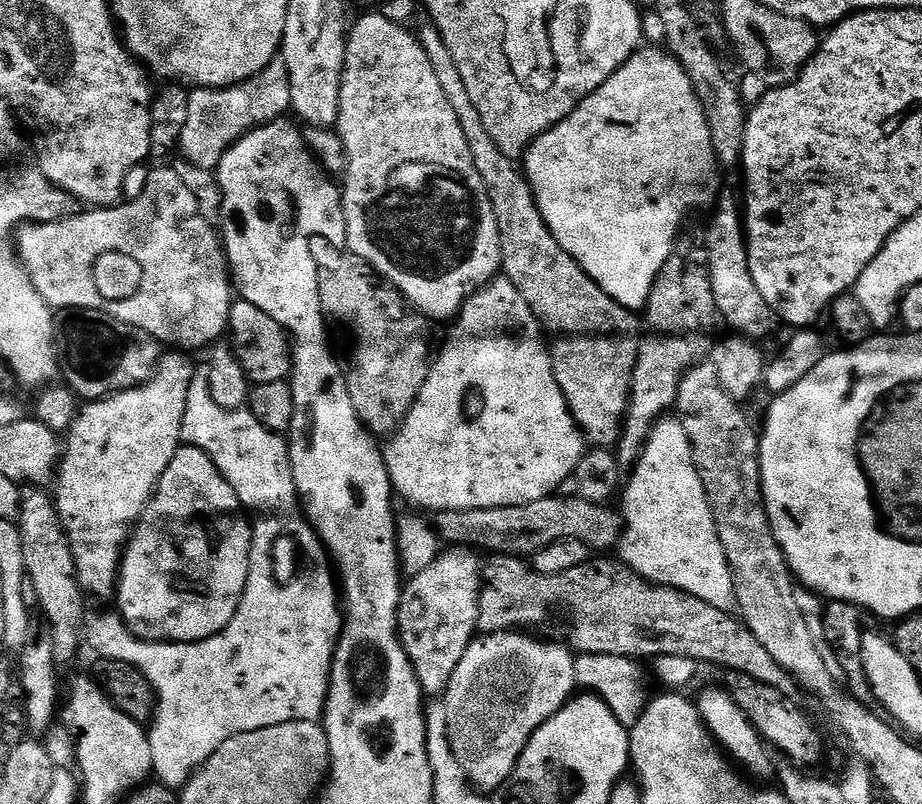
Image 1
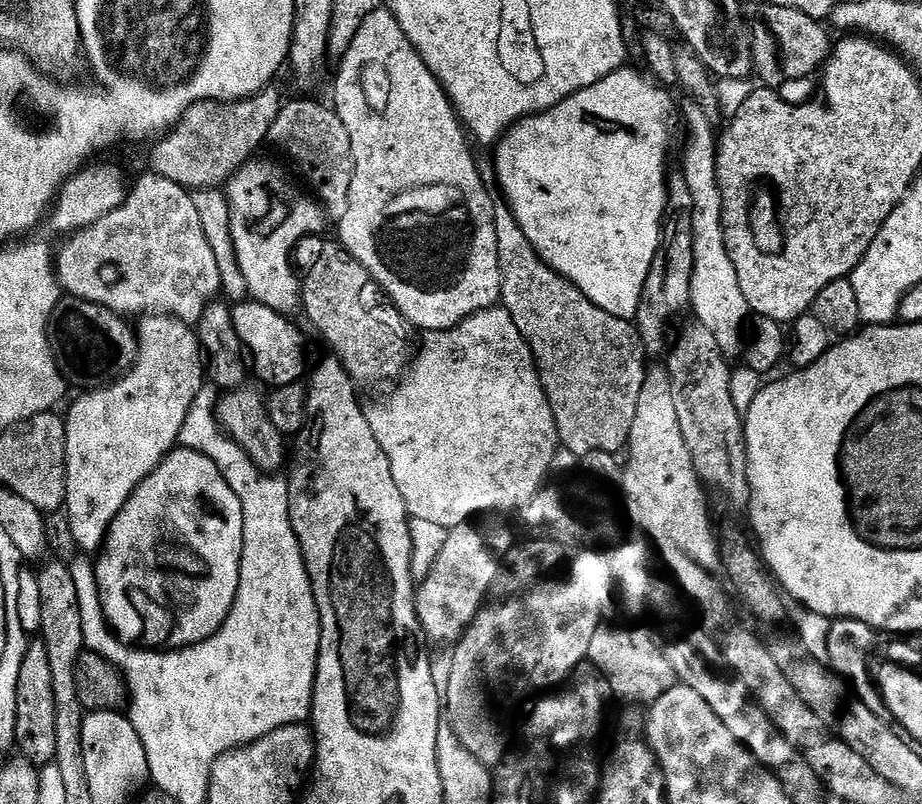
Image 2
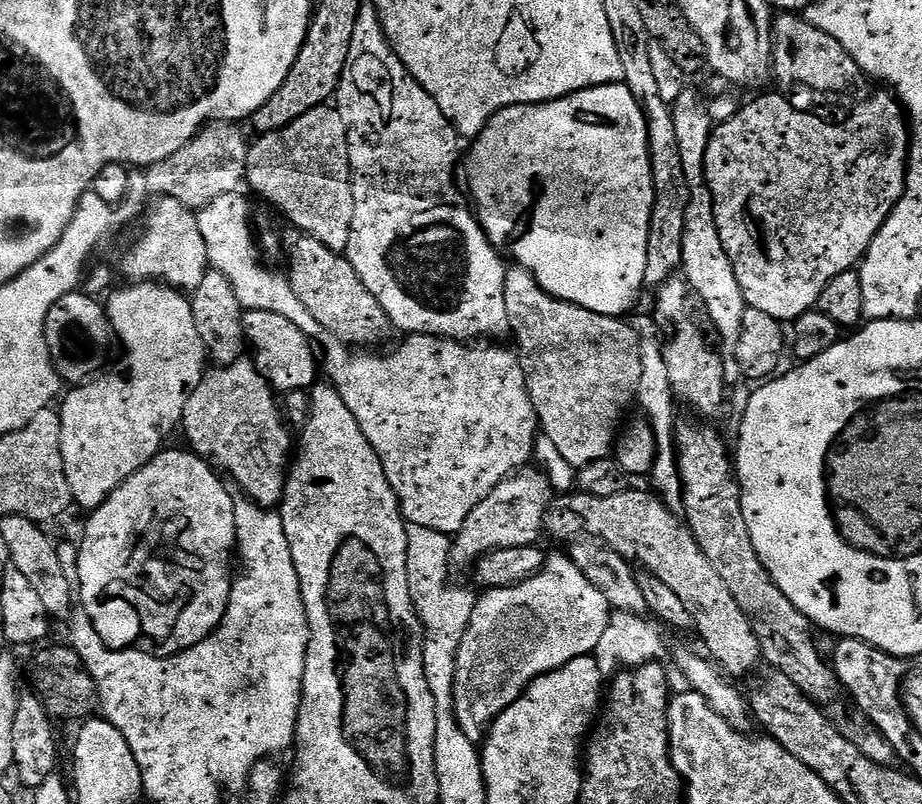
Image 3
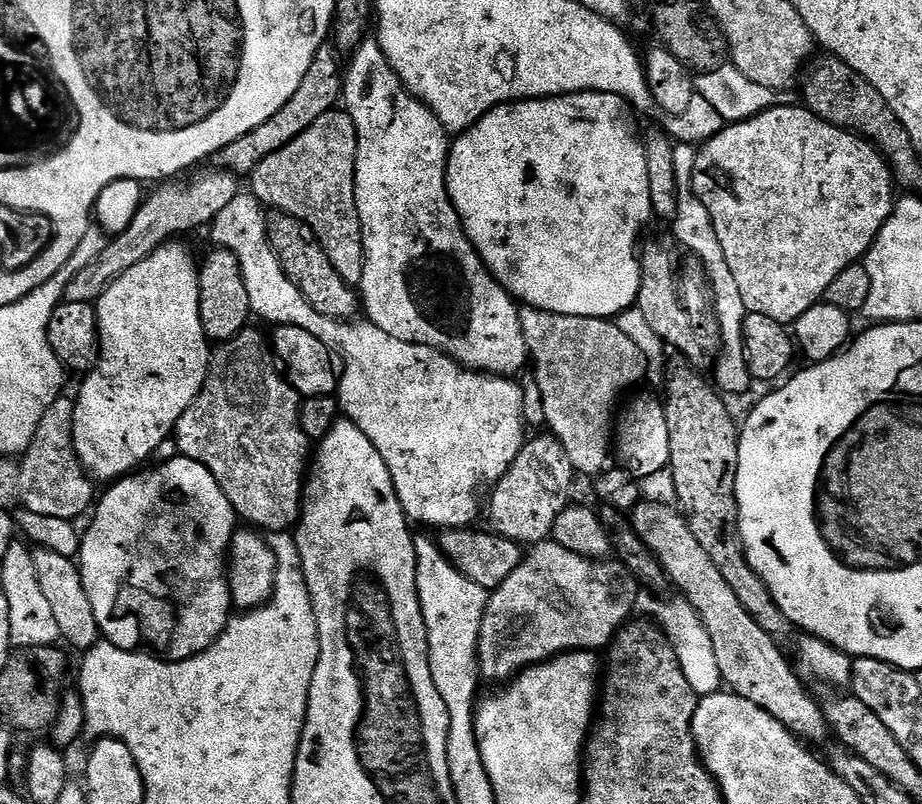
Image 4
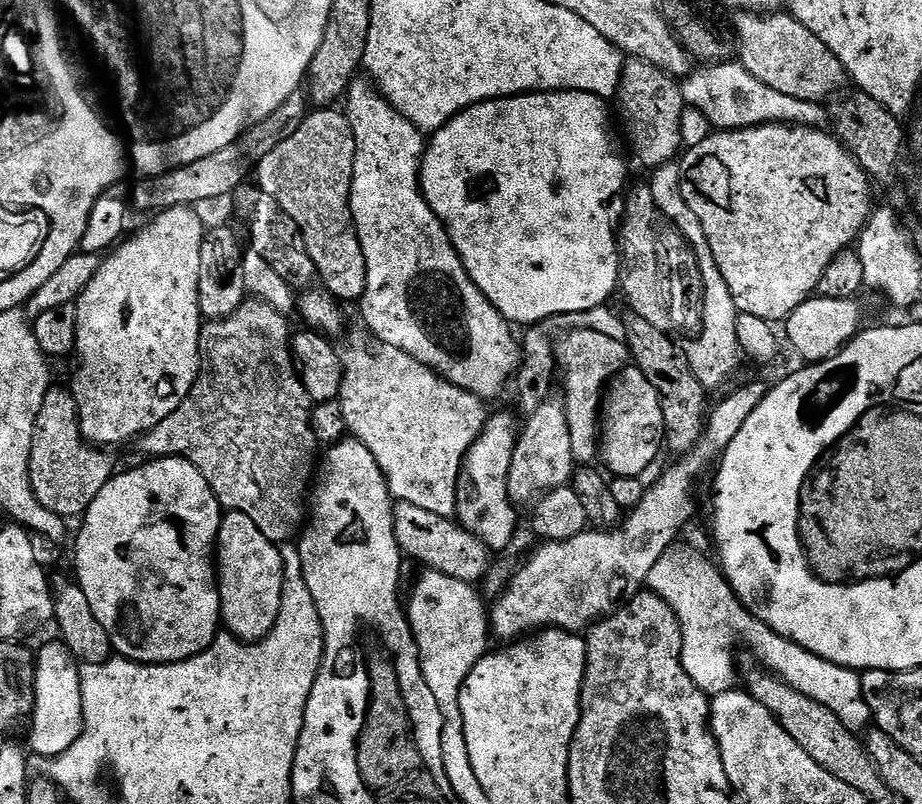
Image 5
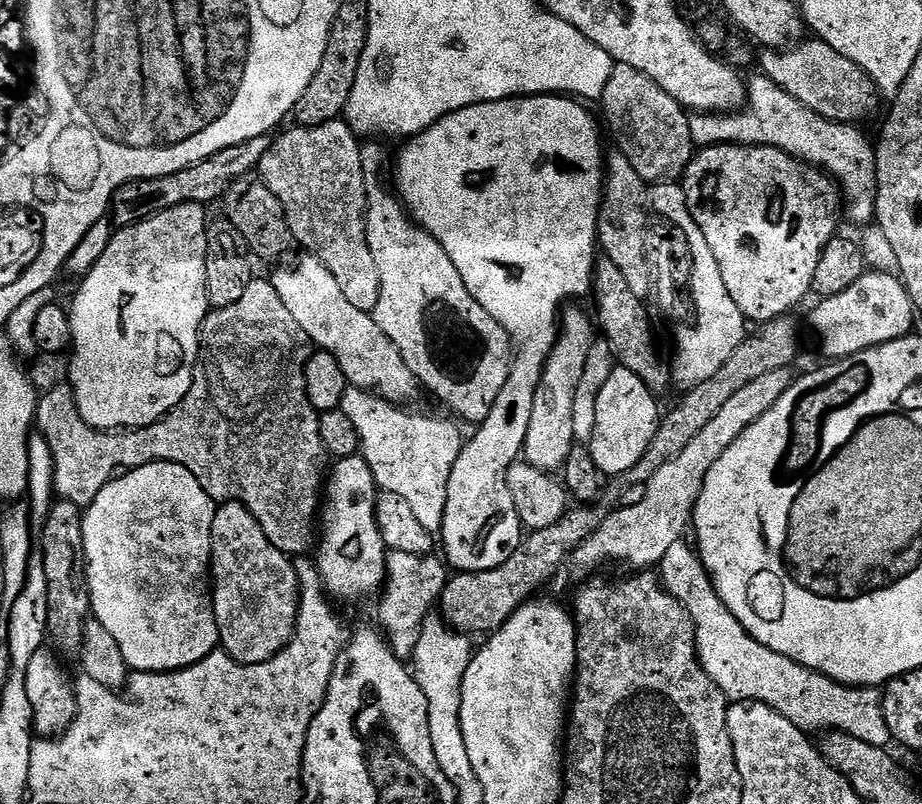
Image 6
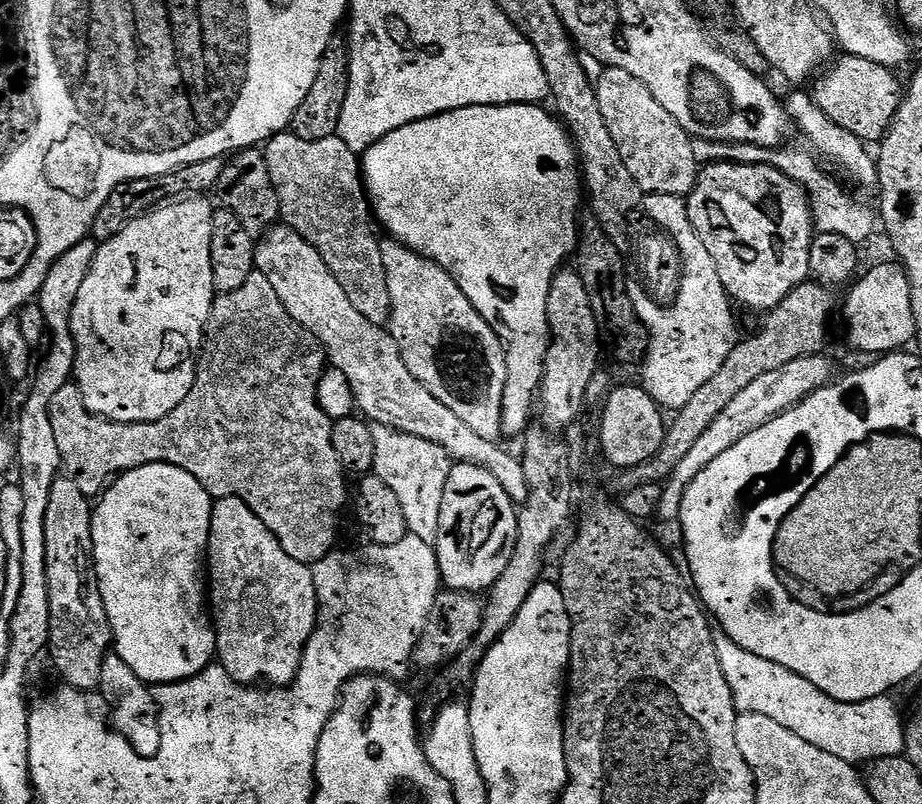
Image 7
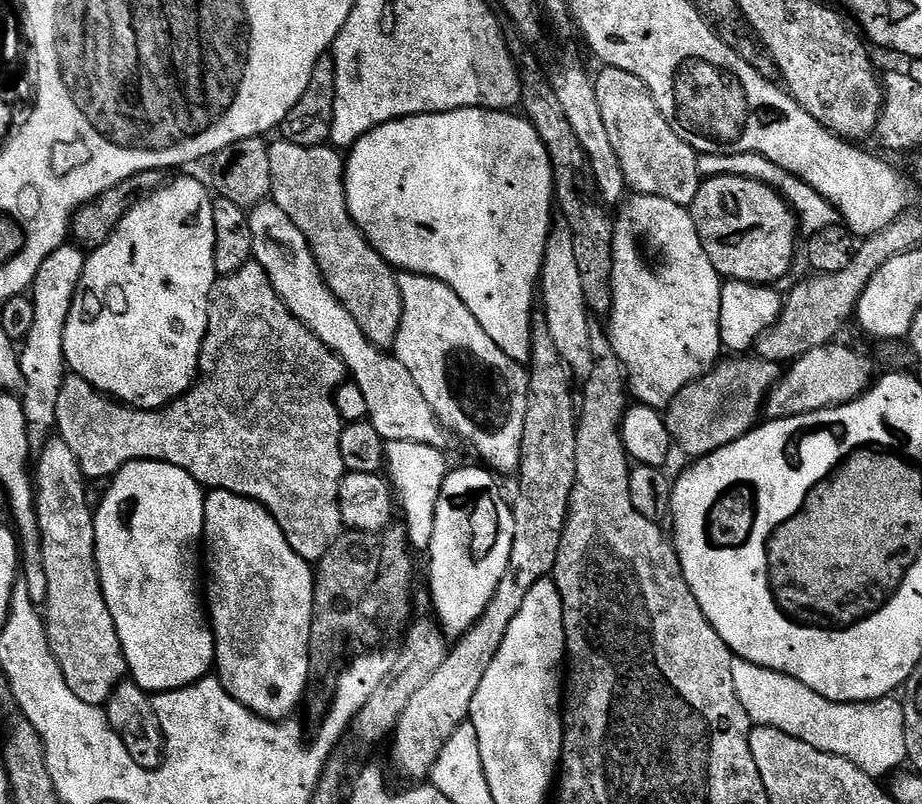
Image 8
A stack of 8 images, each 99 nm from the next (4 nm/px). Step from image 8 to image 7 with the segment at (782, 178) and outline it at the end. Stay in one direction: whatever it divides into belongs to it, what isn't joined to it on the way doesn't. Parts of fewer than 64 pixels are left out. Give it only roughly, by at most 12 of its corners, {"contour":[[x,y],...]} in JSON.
{"contour":[[693,139],[697,165],[769,164],[796,177],[813,223],[858,246],[875,211],[796,146]]}

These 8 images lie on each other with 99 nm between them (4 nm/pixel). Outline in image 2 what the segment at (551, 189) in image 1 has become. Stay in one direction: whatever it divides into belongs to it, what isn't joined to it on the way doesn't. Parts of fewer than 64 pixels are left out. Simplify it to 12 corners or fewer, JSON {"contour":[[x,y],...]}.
{"contour":[[631,66],[494,148],[536,252],[635,321],[671,91]]}

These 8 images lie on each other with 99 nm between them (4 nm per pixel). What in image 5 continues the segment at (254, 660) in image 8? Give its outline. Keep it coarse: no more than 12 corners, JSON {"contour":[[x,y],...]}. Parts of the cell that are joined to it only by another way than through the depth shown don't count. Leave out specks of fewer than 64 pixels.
{"contour":[[246,514],[221,515],[223,627],[255,642],[276,623],[286,567]]}

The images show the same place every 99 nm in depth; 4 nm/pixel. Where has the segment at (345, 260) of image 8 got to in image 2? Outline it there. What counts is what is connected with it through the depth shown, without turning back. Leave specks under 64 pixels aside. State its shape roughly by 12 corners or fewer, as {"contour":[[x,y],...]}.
{"contour":[[289,99],[268,140],[344,217],[356,173],[335,107]]}

